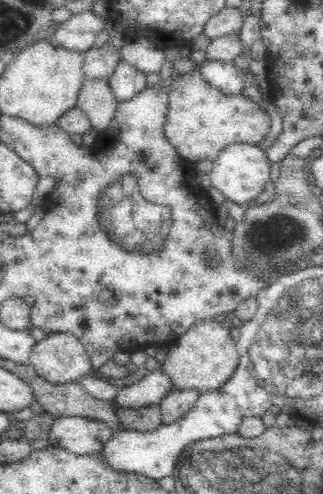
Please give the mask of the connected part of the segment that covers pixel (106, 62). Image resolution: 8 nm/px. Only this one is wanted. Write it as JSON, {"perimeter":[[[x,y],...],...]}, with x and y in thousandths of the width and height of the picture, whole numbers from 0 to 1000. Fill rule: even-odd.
{"perimeter":[[[344,87],[303,97],[276,97],[254,113],[260,160],[328,160],[350,148],[356,132],[378,115],[372,103]]]}

